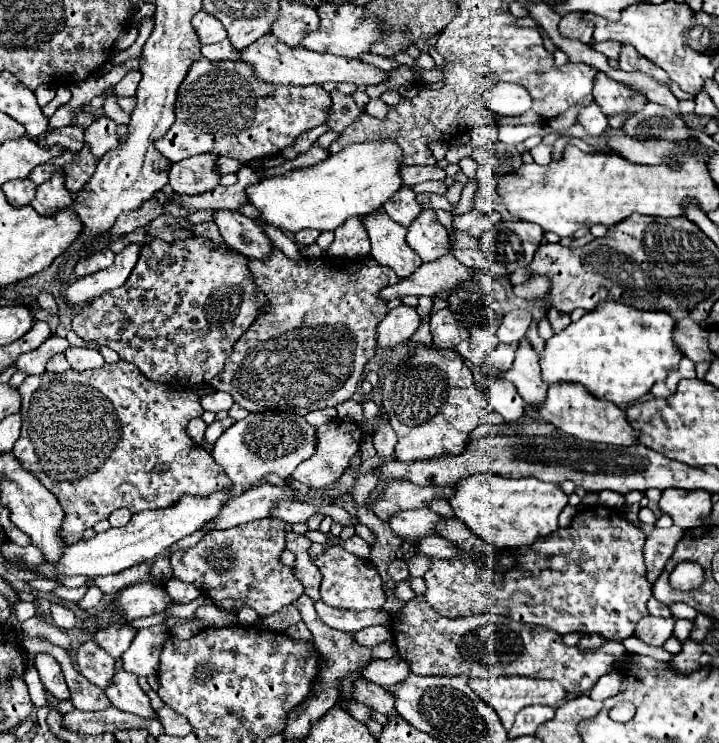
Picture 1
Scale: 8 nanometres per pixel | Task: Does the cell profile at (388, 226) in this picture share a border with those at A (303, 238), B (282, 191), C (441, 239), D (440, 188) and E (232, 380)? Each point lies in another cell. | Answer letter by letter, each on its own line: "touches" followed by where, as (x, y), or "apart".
A: apart
B: touches (373, 211)
C: touches (411, 247)
D: apart
E: touches (384, 265)

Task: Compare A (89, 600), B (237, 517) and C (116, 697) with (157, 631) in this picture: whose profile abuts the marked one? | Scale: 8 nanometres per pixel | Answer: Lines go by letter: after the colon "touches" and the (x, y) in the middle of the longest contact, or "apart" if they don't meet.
A: apart
B: apart
C: touches (127, 671)

